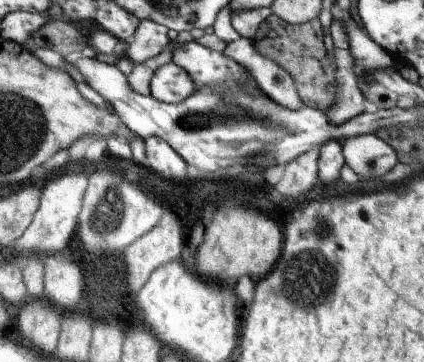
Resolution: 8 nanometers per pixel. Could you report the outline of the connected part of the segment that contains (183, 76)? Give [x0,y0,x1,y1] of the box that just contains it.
[150,62,197,103]

